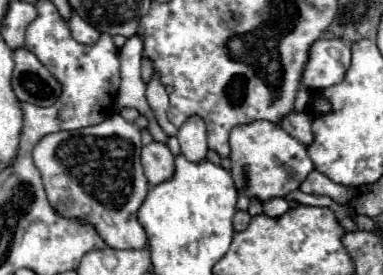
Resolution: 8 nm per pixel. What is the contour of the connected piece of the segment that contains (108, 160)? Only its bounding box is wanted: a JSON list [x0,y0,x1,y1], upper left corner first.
[34,113,148,249]

